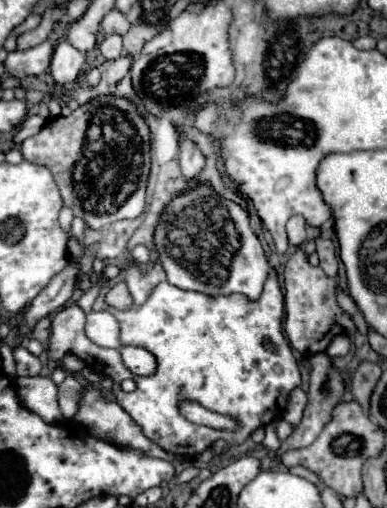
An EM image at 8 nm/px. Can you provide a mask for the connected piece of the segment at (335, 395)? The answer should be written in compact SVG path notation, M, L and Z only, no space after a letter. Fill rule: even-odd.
M325 353L311 355L311 357L309 357L309 363L311 363L311 367L313 367L313 371L311 371L311 381L309 381L309 393L307 393L309 403L307 403L307 407L305 407L305 413L303 413L301 423L299 423L299 425L295 427L295 431L281 443L281 447L273 453L273 459L275 459L277 463L281 463L281 455L283 455L285 451L299 449L299 447L307 447L307 445L311 445L311 443L315 441L317 433L321 433L323 425L329 421L333 407L341 401L343 391L345 391L343 379L341 379L341 375L339 375L339 369L331 363L331 359L329 359Z

